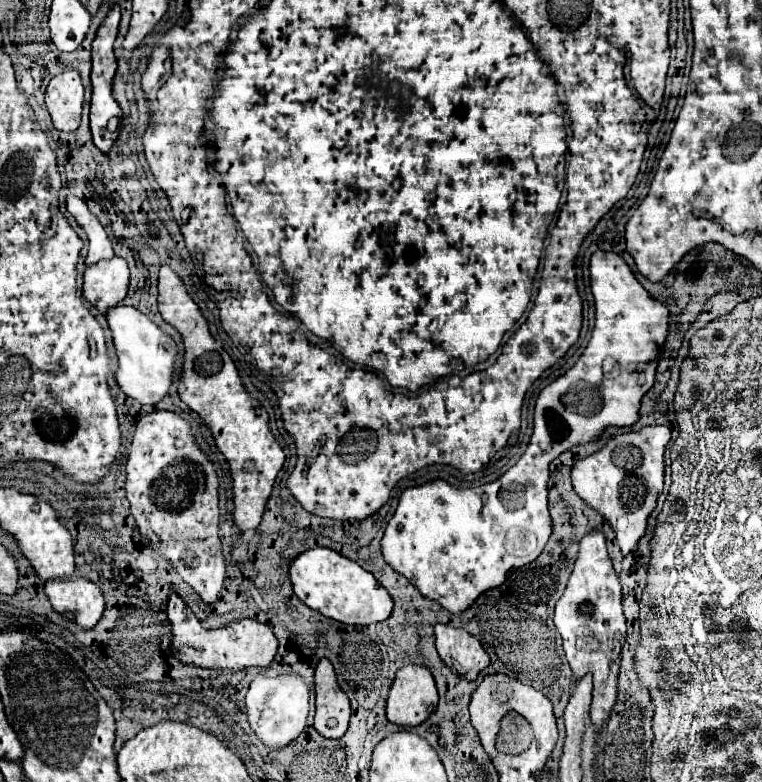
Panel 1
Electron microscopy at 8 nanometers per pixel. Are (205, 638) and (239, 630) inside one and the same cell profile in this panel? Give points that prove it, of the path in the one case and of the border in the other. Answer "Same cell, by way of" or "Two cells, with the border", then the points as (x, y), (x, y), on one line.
Same cell, by way of (232, 646), (244, 639)

